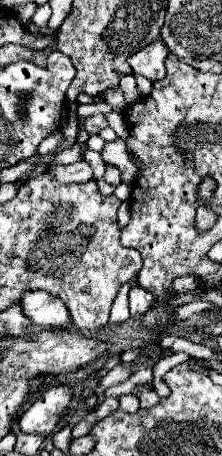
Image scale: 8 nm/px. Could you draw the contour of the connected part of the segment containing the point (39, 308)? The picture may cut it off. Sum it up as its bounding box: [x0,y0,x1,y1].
[20,290,70,330]

